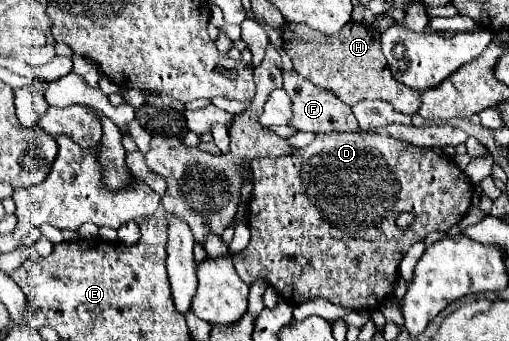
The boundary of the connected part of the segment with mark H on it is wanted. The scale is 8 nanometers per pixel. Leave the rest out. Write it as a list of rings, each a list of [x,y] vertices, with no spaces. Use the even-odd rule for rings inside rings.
[[[349,21],[337,35],[325,35],[305,25],[285,23],[283,51],[291,57],[293,67],[299,75],[317,83],[319,87],[325,87],[327,91],[335,91],[335,95],[347,105],[355,105],[363,99],[383,99],[391,103],[397,111],[413,115],[421,103],[421,93],[397,83],[387,69],[381,51],[379,31],[375,27],[365,27],[361,23]]]

